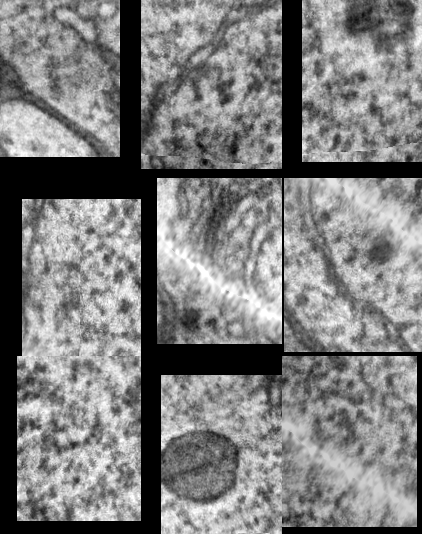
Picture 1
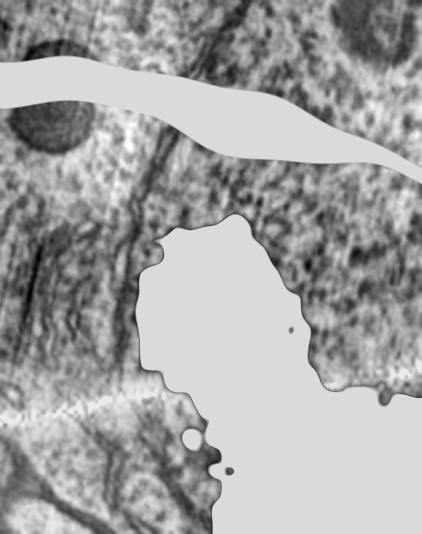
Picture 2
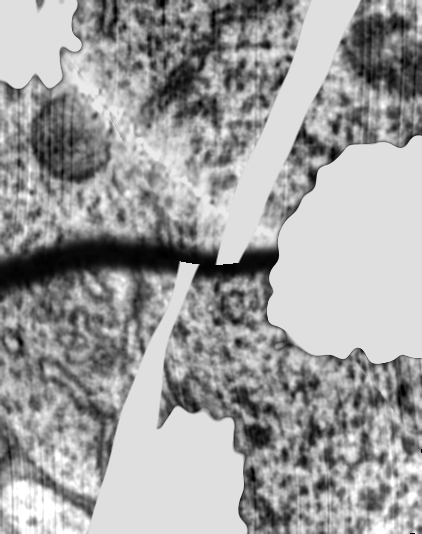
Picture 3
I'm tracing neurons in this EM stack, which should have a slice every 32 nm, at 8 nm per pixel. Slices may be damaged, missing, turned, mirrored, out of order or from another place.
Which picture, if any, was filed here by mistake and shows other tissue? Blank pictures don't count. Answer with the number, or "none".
none

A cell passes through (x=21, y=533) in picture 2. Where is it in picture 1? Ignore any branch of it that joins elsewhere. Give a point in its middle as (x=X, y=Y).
(x=47, y=150)

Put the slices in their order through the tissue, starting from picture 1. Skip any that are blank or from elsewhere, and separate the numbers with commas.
1, 3, 2

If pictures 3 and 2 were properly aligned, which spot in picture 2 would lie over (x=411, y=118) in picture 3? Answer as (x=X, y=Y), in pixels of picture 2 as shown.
(x=397, y=86)

